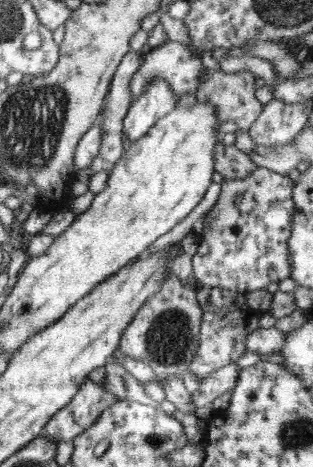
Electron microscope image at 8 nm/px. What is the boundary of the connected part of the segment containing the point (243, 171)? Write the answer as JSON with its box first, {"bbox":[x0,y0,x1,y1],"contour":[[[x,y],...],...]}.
{"bbox":[214,142,256,179],"contour":[[[217,142],[214,151],[214,170],[225,179],[242,179],[256,167],[250,156],[234,145],[225,146],[223,142]]]}

